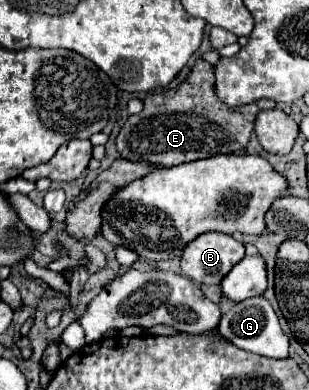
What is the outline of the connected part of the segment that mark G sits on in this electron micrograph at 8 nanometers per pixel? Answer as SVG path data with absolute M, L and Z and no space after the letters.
M264 295L250 297L246 301L236 303L228 313L224 313L220 317L218 331L222 337L226 337L230 343L234 343L236 347L240 347L244 351L258 353L264 357L274 357L274 359L288 357L288 337L284 335L280 321L278 321L278 315L274 313L270 301Z

